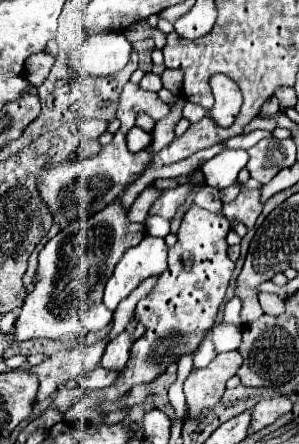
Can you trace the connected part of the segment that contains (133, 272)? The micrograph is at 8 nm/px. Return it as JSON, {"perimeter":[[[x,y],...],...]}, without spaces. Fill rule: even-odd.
{"perimeter":[[[145,236],[139,246],[127,250],[107,280],[103,304],[113,312],[145,278],[157,276],[167,268],[167,244],[163,238]]]}

